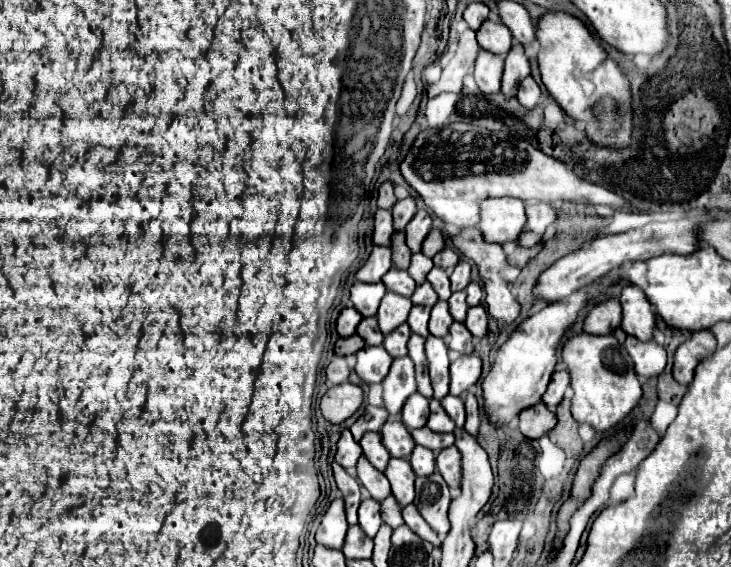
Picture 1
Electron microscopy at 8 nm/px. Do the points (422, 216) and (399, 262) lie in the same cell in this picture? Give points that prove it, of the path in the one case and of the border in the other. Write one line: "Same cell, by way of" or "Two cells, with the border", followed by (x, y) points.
Two cells, with the border (404, 231), (406, 244), (408, 245), (408, 248), (410, 248), (410, 252), (413, 255)

